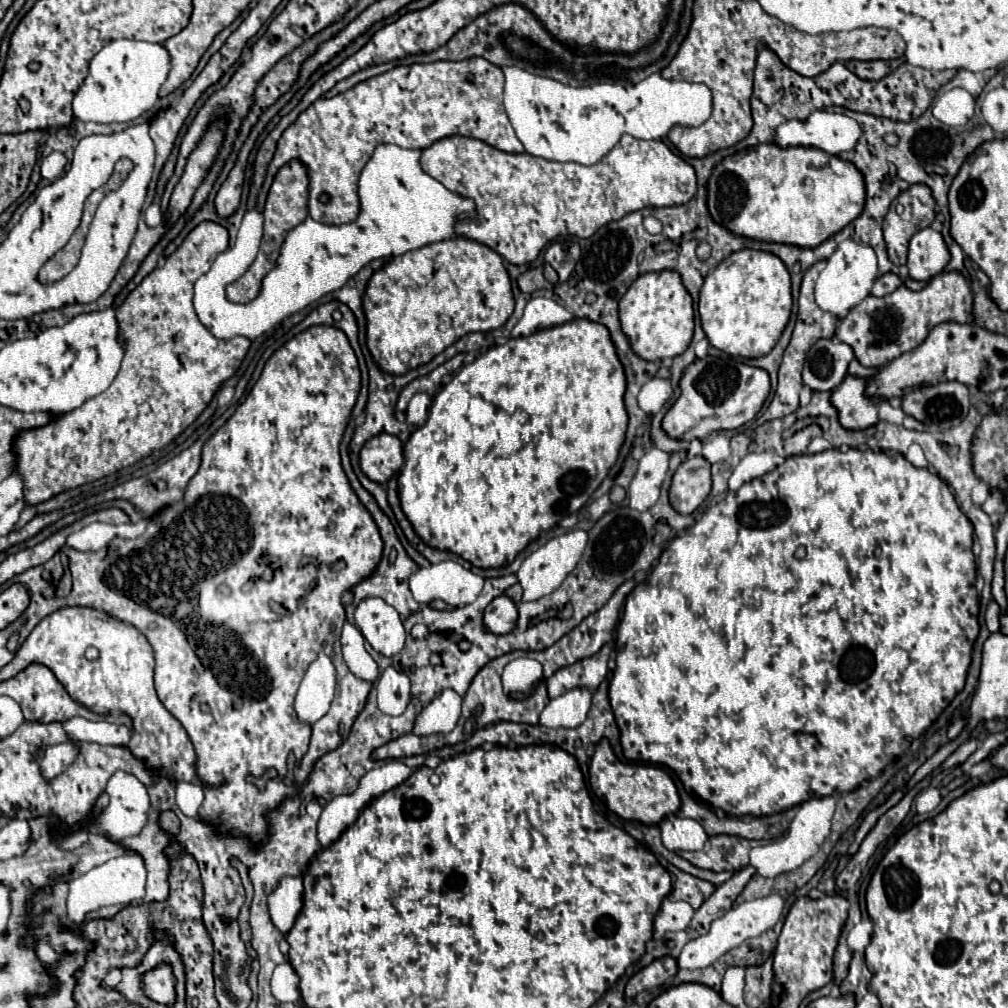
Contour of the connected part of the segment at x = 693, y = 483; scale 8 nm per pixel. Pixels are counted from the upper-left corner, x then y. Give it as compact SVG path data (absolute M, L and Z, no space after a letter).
M703 457L685 459L673 475L669 501L681 515L691 515L711 491L709 463Z

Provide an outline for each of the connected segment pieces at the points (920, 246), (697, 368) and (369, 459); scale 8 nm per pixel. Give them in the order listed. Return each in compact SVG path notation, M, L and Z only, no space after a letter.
M927 227L913 235L913 239L909 241L909 257L907 257L907 269L911 279L915 281L931 279L933 275L941 273L947 263L949 251L939 231Z
M723 355L723 359L717 359L717 357L705 357L703 361L695 359L689 367L685 367L685 371L679 379L679 389L681 389L681 395L675 399L675 403L665 413L661 427L671 439L693 441L693 439L703 439L709 433L715 433L721 429L723 431L739 429L741 425L751 421L761 411L761 407L763 407L763 403L771 391L771 383L769 383L767 371L763 371L759 367L749 367L741 361L737 361L735 357Z
M383 433L369 439L359 455L361 471L375 483L385 485L403 467L403 445L395 435Z

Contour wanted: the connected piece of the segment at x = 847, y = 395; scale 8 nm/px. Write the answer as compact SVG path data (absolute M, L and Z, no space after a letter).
M847 375L841 385L831 391L831 405L837 409L837 419L843 429L865 431L879 423L877 411L885 401L879 395L867 395L871 377Z

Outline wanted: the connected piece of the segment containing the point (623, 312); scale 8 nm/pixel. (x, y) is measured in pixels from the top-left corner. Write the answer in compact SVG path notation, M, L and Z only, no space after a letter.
M661 271L661 273L645 273L639 275L631 287L627 289L627 293L621 297L619 301L619 321L621 321L621 329L629 339L631 351L645 359L645 361L661 361L667 357L677 357L681 355L687 345L691 343L693 337L693 299L691 295L687 295L681 277L675 275L675 271Z

